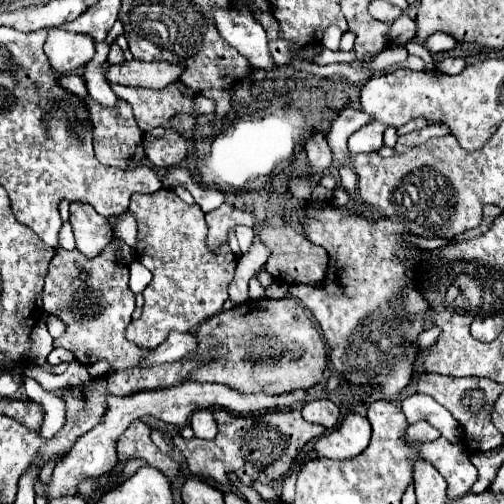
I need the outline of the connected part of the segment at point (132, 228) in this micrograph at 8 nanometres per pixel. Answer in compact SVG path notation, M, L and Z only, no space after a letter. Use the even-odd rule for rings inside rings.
M126 210L119 216L119 222L116 224L116 234L133 250L135 250L135 245L137 242L137 221L134 215Z

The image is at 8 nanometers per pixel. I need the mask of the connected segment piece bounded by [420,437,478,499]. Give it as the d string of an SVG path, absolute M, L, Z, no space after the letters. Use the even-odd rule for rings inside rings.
M438 437L432 443L422 443L420 455L430 461L446 479L450 499L466 495L478 479L478 471L470 463L468 453L462 451L460 443L450 443L448 439Z

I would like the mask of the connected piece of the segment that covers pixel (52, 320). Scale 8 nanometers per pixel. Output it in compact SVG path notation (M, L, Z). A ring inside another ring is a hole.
M46 313L46 323L48 323L48 331L50 331L50 335L56 339L56 337L60 337L62 333L64 333L64 329L66 329L66 325L58 319L58 317L54 317L54 315L48 315Z

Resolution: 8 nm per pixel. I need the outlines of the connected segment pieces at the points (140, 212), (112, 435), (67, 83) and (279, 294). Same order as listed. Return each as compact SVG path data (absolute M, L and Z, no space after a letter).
M160 189L152 195L134 193L130 211L138 219L138 261L152 271L154 279L142 291L142 317L126 327L126 339L138 347L156 349L172 329L194 331L198 323L222 311L228 285L234 279L236 257L228 245L222 245L218 253L208 251L202 209L186 205L172 189Z
M186 381L178 387L172 389L158 389L158 391L142 391L138 395L130 395L130 397L112 397L108 395L108 407L106 407L106 415L102 419L102 423L98 423L92 431L88 431L86 435L82 435L74 447L68 451L68 455L54 467L54 473L50 477L50 481L42 481L40 477L34 481L34 491L40 497L48 497L48 499L58 499L58 497L66 497L66 495L76 495L80 483L84 483L86 479L98 479L106 473L110 473L118 459L116 459L116 449L114 443L120 437L122 431L126 431L126 427L134 421L134 419L144 419L144 417L154 417L166 423L174 423L174 425L184 425L188 421L188 417L198 411L198 409L226 409L238 415L246 415L252 411L260 411L262 409L270 409L270 407L292 407L292 405L300 405L306 397L308 401L314 399L322 399L328 397L328 391L322 391L324 383L318 383L310 389L298 389L298 391L290 391L290 393L282 393L282 395L266 395L266 393L252 393L252 395L244 395L240 391L234 391L226 385L216 385L216 383L196 383L196 381Z
M72 74L72 75L64 75L62 79L58 79L58 83L69 91L72 91L75 95L78 95L80 98L84 98L88 95L88 91L84 80L81 76Z
M274 281L268 289L266 289L266 295L268 297L272 297L272 299L284 299L284 297L288 297L290 295L290 285L286 285L286 283L278 283L278 281Z

